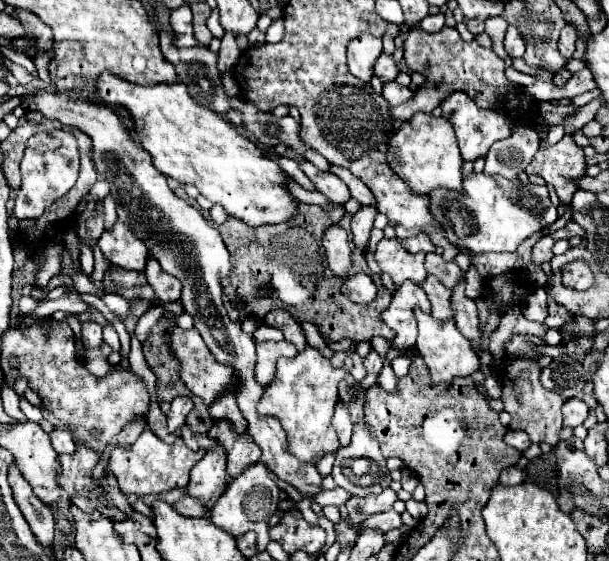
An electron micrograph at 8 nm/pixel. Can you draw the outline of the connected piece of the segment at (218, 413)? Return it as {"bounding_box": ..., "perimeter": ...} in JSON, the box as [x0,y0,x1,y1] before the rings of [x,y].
{"bounding_box":[209,393,247,435],"perimeter":[[[223,393],[223,395],[209,407],[209,415],[211,415],[213,421],[227,421],[237,435],[245,433],[245,429],[247,429],[245,417],[243,417],[243,413],[239,411],[237,401],[235,401],[235,397],[233,397],[231,393]]]}

